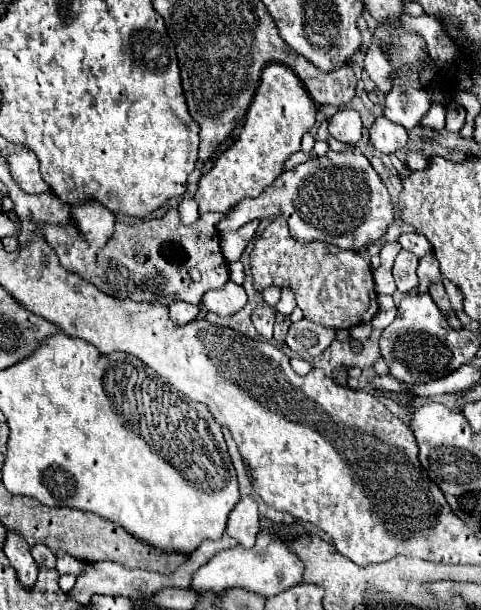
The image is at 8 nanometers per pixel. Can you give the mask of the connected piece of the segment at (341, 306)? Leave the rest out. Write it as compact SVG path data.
M277 217L267 225L251 251L253 287L257 291L263 291L271 285L279 289L293 289L297 307L303 311L305 319L321 323L323 327L349 329L361 323L369 323L379 313L371 265L357 251L341 251L341 257L337 253L339 249L321 241L309 245L299 243L289 235L285 217Z

